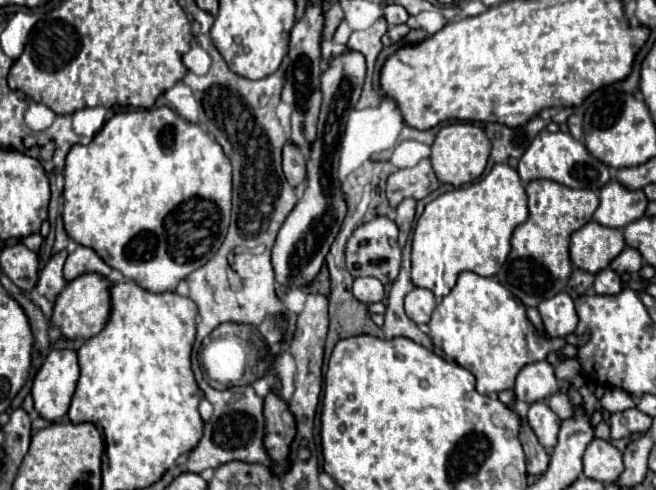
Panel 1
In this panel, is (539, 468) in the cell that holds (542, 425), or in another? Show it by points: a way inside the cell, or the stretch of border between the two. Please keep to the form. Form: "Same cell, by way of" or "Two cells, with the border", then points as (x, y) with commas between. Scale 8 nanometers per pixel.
Two cells, with the border (524, 415), (528, 425), (535, 433), (539, 444), (549, 452)

